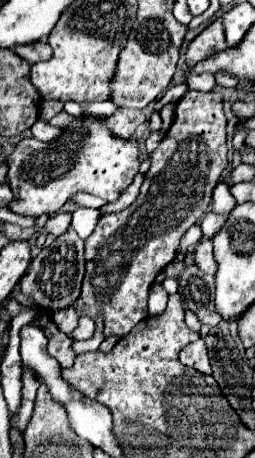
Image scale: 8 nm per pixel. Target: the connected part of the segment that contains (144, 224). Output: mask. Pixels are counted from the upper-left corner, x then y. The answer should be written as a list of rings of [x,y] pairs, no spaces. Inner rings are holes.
[[[187,92],[175,110],[175,122],[161,140],[161,144],[151,152],[151,168],[145,174],[141,194],[137,200],[117,212],[103,214],[97,222],[93,234],[85,240],[85,260],[87,274],[83,280],[81,296],[75,302],[79,314],[105,316],[105,336],[125,336],[147,316],[147,296],[155,276],[175,260],[181,236],[201,220],[211,202],[211,192],[217,186],[221,172],[227,166],[227,144],[225,144],[225,114],[223,96],[217,92]]]

